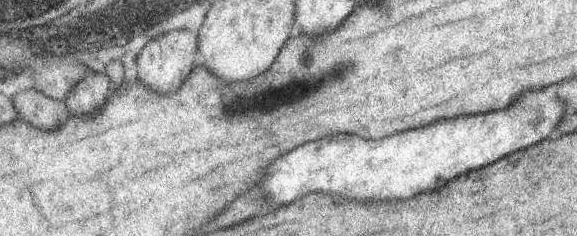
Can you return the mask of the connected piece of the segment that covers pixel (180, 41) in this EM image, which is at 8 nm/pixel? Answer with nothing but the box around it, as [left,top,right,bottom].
[138,29,201,93]

